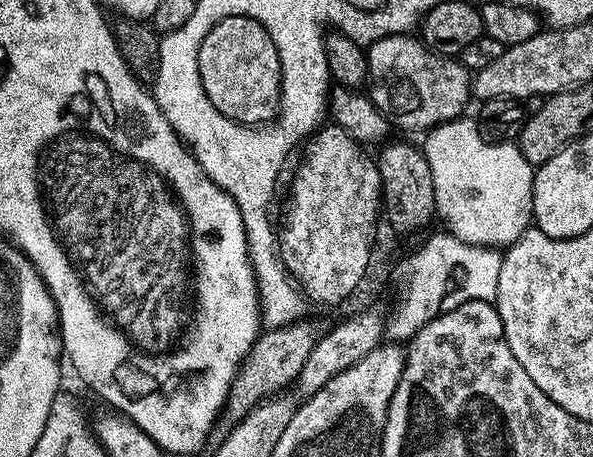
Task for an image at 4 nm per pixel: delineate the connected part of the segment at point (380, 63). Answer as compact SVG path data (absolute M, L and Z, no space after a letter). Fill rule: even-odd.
M411 33L380 38L367 47L366 53L366 93L393 127L427 132L465 113L464 105L470 102L472 92L472 78L470 71L455 57L436 54Z

